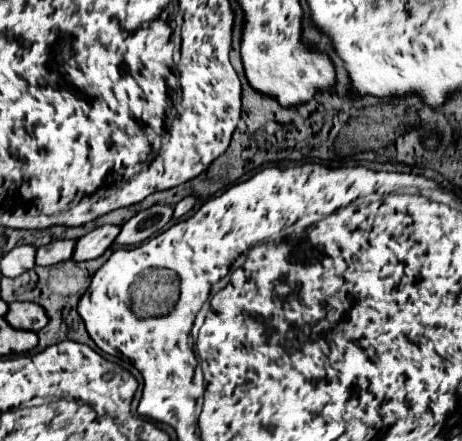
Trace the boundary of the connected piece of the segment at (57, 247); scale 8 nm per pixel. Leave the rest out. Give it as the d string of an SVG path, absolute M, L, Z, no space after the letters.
M58 240L52 244L46 244L44 248L38 248L36 252L36 264L40 266L52 266L58 262L64 262L72 258L76 248L76 240Z

